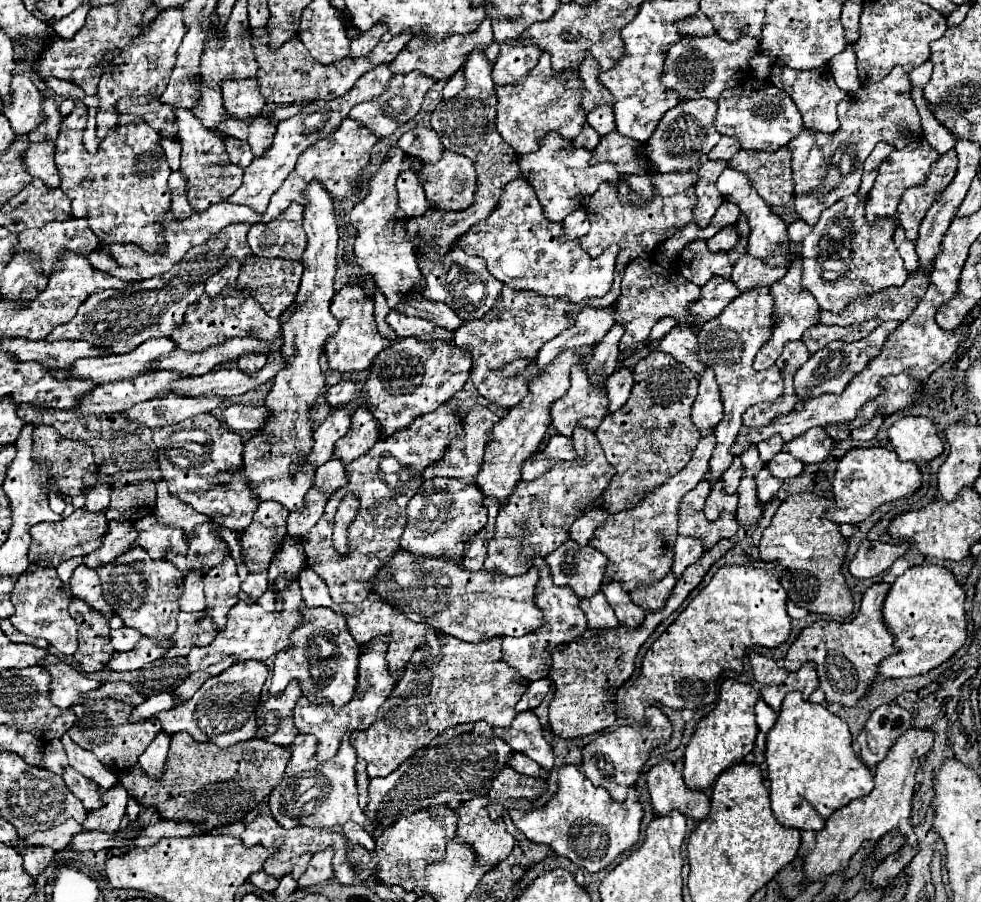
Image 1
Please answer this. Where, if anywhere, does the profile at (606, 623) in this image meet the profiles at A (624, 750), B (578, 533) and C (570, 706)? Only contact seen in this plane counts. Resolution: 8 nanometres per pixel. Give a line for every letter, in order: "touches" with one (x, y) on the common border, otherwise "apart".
A: apart
B: apart
C: touches (604, 630)

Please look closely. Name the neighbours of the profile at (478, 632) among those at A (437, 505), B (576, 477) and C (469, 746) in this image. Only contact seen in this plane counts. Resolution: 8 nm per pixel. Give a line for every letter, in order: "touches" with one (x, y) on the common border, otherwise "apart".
A: touches (429, 556)
B: touches (505, 574)
C: apart

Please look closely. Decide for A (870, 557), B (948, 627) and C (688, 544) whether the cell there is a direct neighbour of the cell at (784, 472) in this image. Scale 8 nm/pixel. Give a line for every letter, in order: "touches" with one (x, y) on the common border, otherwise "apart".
A: apart
B: apart
C: apart

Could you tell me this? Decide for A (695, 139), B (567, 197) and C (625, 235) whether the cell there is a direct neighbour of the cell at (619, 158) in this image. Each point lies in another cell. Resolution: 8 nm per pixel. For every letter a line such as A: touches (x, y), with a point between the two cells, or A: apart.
A: touches (646, 153)
B: touches (609, 161)
C: touches (633, 174)

